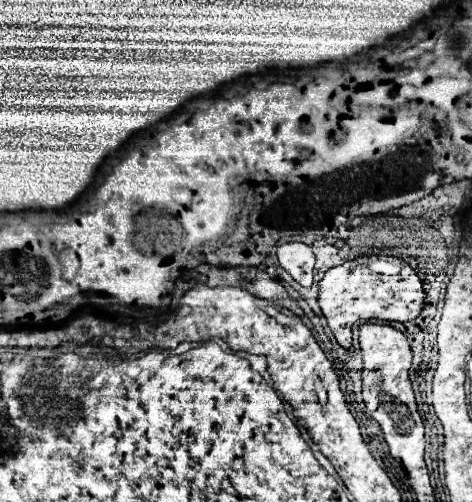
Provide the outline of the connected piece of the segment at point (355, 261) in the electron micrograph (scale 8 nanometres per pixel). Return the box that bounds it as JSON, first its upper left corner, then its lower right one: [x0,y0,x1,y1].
[318,256,424,348]

